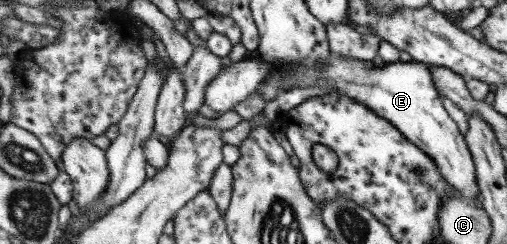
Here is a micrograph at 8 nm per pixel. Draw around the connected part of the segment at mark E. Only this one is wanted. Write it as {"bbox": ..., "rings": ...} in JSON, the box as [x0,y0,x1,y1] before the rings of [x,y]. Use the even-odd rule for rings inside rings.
{"bbox":[284,53,481,206],"rings":[[[330,53],[328,67],[312,67],[302,63],[298,71],[286,71],[284,67],[284,76],[286,80],[296,82],[294,88],[316,88],[330,84],[331,92],[350,96],[358,104],[373,109],[378,116],[389,120],[408,140],[434,158],[442,175],[453,184],[460,197],[476,206],[476,195],[481,196],[481,191],[471,151],[465,136],[460,135],[458,124],[448,116],[442,104],[441,93],[438,92],[428,64],[410,60],[385,63],[378,67],[372,62]]]}

